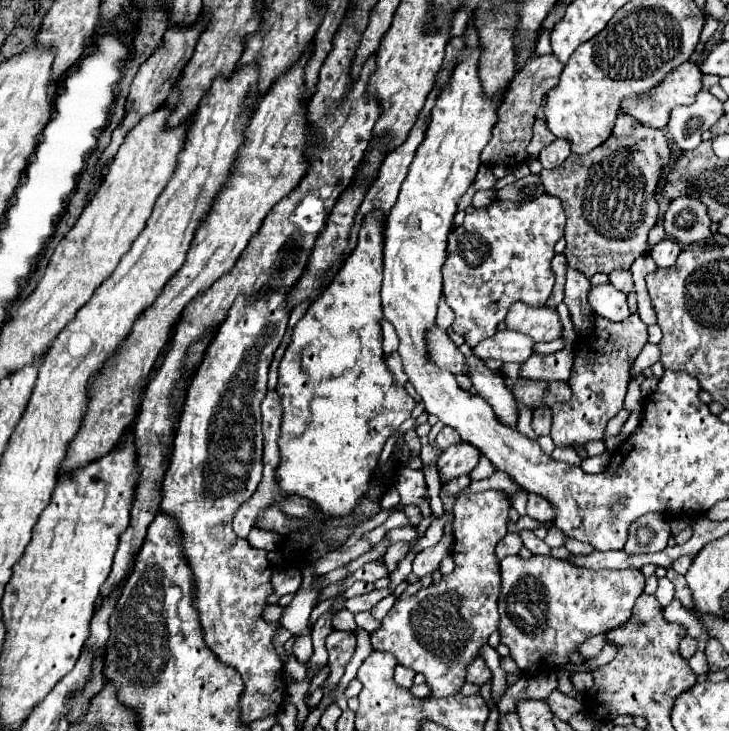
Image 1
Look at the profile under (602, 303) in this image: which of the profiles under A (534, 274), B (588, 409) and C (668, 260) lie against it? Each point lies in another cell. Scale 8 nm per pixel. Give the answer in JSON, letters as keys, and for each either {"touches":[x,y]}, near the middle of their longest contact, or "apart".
{"A":"apart","B":{"touches":[611,320]},"C":"apart"}

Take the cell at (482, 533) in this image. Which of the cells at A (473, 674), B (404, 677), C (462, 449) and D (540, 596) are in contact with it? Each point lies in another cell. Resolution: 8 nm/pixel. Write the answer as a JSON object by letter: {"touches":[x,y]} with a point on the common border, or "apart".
{"A":{"touches":[467,667]},"B":{"touches":[407,667]},"C":"apart","D":{"touches":[498,596]}}

